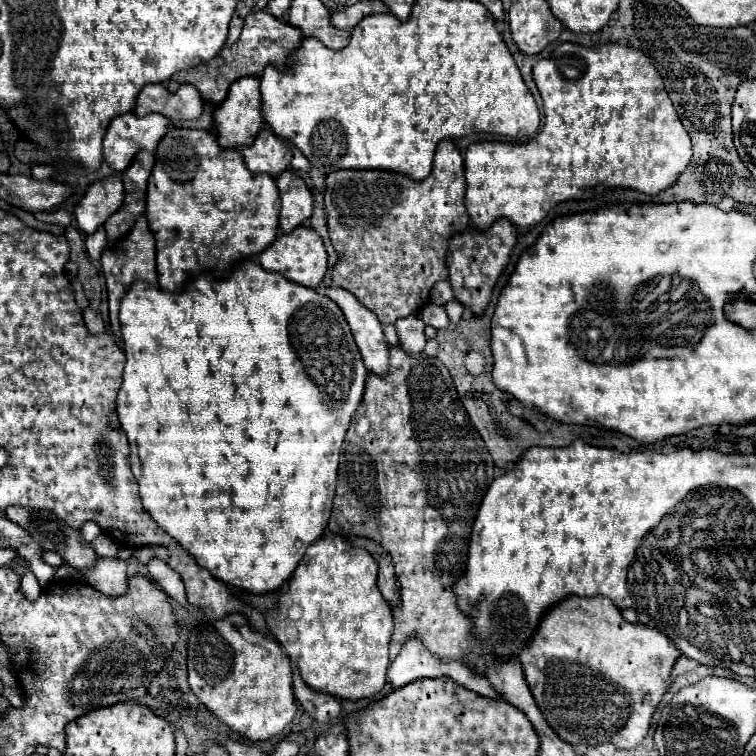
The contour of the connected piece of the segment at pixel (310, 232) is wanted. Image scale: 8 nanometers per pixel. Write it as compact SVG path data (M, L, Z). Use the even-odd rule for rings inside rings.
M296 227L294 231L290 233L282 233L280 237L276 237L276 241L272 245L268 245L260 255L258 255L258 261L264 269L268 271L276 271L284 277L288 277L290 281L294 283L300 283L304 287L310 287L310 289L316 289L320 285L320 281L324 279L326 275L326 261L328 261L328 255L326 255L326 249L324 249L324 243L322 243L322 237L318 235L316 229L312 227Z

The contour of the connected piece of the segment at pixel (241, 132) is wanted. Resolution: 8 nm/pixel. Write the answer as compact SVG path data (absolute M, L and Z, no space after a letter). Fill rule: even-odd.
M242 77L230 85L228 97L214 111L218 141L224 147L252 145L264 117L258 77Z

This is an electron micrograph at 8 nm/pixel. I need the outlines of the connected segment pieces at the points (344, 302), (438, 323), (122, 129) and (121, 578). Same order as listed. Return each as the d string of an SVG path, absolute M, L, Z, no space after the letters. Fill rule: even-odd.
M324 287L318 291L322 291L342 309L352 329L354 341L362 353L366 369L384 375L388 369L388 343L384 341L384 333L378 317L342 287Z
M428 303L428 305L420 311L420 315L422 315L422 319L426 321L426 325L432 325L434 329L444 329L444 327L450 325L450 319L448 319L444 307L436 307L436 305L432 305L432 303Z
M122 113L114 117L104 135L104 159L114 171L124 171L140 149L156 149L166 127L168 119L160 113L150 113L146 117Z
M100 559L94 569L80 573L90 581L94 589L110 597L122 597L128 591L126 563L120 559Z

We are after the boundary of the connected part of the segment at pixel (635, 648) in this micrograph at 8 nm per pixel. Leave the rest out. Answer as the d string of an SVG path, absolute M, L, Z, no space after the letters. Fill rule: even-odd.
M568 595L548 609L542 615L536 633L520 651L526 683L544 719L560 737L564 737L564 741L586 747L612 741L620 749L636 747L648 733L652 713L670 685L670 669L678 657L680 651L664 633L640 623L628 623L608 597L576 595Z

